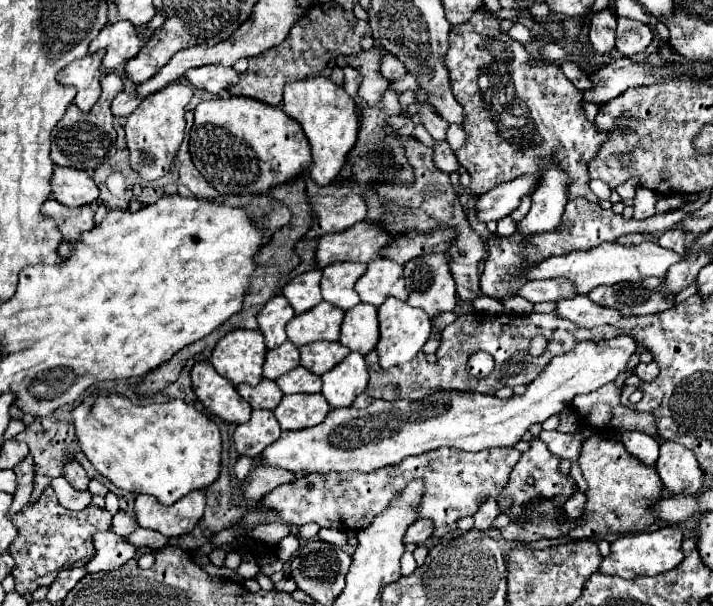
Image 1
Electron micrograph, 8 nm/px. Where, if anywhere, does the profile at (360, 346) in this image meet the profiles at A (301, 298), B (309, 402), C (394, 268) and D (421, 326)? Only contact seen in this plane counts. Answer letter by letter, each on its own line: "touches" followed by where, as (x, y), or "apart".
A: apart
B: apart
C: touches (370, 303)
D: touches (378, 327)

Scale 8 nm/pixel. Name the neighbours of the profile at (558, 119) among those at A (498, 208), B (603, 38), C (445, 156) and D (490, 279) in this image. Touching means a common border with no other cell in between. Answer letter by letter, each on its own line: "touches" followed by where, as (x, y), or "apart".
A: touches (509, 180)
B: apart
C: touches (457, 160)
D: touches (584, 197)

